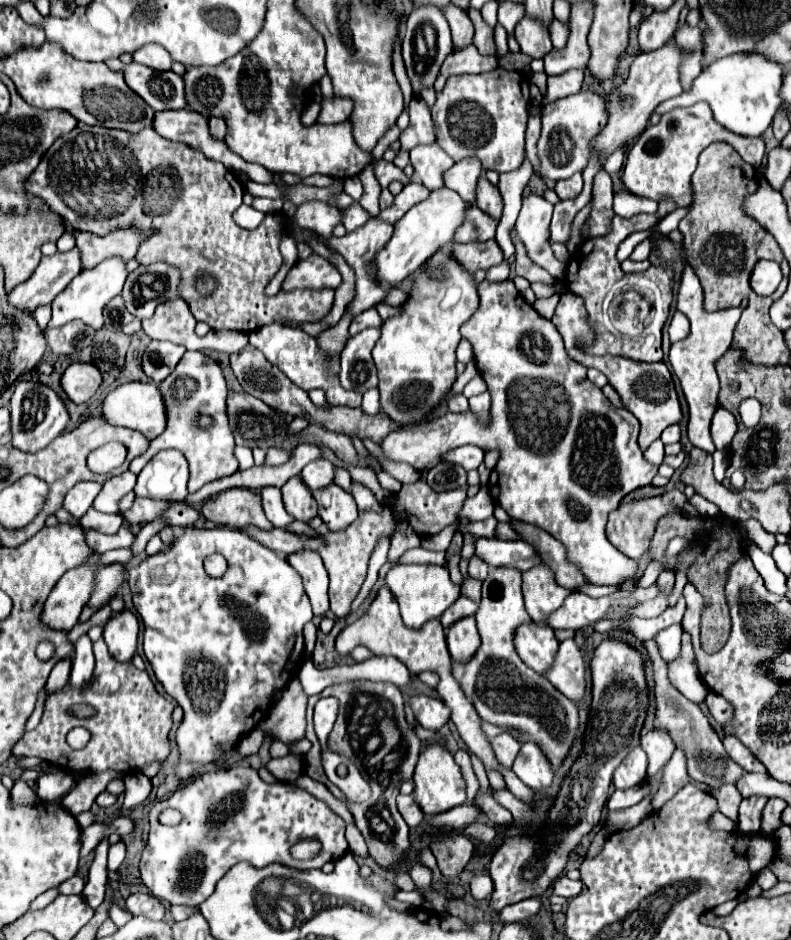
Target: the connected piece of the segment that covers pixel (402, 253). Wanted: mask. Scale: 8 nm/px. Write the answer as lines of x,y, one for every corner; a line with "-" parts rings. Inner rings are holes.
448,188
430,192
426,200
410,208
406,216
402,216
394,224
394,234
390,238
390,244
386,244
380,250
380,256
376,256
376,272
380,272
380,280
384,280
384,284
398,284
416,268
420,268
424,260
434,256
440,248
452,244
456,230
462,226
466,218
466,210
468,204

